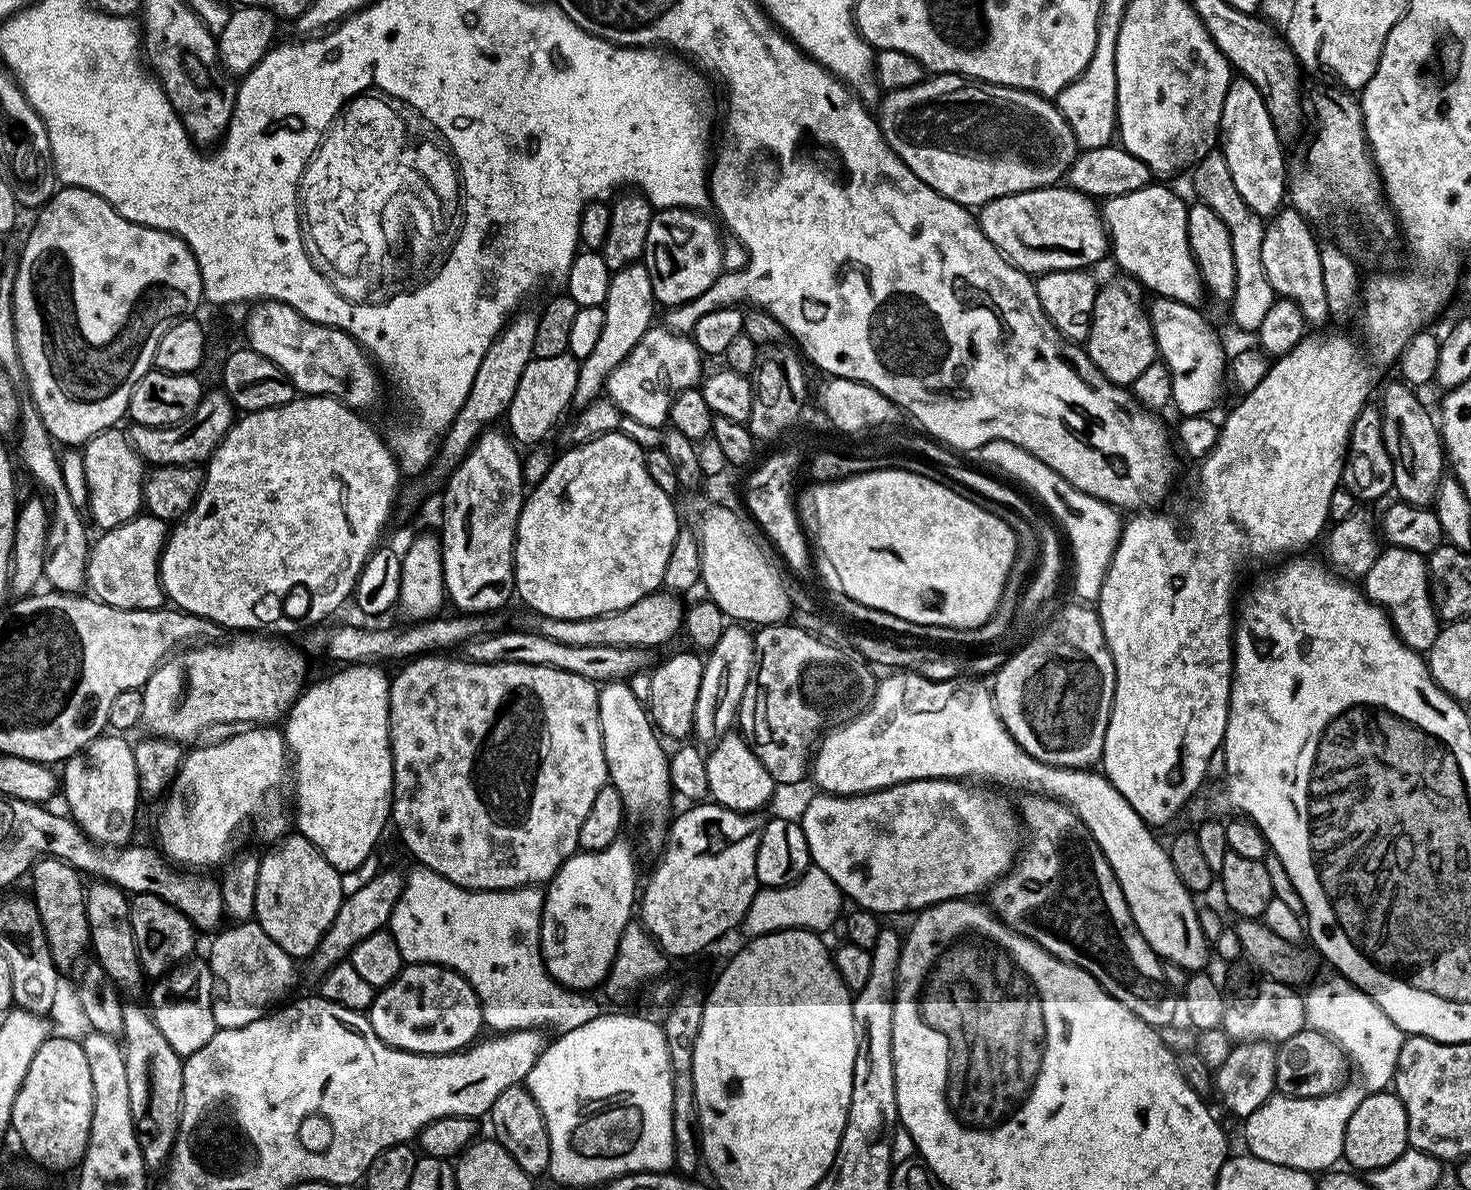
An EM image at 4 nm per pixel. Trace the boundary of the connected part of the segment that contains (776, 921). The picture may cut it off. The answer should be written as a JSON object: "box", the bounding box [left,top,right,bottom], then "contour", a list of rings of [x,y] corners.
{"box":[742,866,844,938],"contour":[[[815,866],[809,867],[802,879],[786,887],[761,887],[752,900],[742,923],[745,937],[755,938],[782,929],[800,928],[817,934],[832,927],[839,921],[844,903],[844,895],[833,879],[825,871]]]}

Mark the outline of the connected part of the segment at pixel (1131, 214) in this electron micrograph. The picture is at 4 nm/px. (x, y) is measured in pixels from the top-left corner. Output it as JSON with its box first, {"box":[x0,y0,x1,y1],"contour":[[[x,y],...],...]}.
{"box":[1103,182,1206,306],"contour":[[[1153,182],[1130,194],[1111,196],[1103,203],[1110,254],[1120,266],[1119,271],[1131,276],[1149,293],[1196,306],[1206,289],[1200,283],[1200,271],[1190,250],[1189,207],[1174,191],[1159,183]]]}

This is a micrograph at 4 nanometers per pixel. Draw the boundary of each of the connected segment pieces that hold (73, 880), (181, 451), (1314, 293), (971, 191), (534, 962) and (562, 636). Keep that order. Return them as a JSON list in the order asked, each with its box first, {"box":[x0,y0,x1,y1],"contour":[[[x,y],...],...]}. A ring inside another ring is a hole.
[{"box":[30,856,90,974],"contour":[[[45,856],[43,860],[37,860],[30,869],[31,876],[32,892],[30,891],[30,896],[35,900],[36,909],[42,918],[42,926],[46,930],[46,942],[50,942],[50,954],[54,958],[57,969],[61,973],[67,974],[72,967],[75,969],[85,959],[90,948],[88,915],[84,901],[85,881],[80,881],[83,879],[81,873],[76,869],[71,868],[66,862],[55,860],[53,856]]]},{"box":[126,390,234,466],"contour":[[[223,390],[205,391],[204,397],[198,402],[194,414],[181,424],[171,428],[151,428],[145,424],[132,424],[126,435],[132,441],[132,447],[140,455],[140,459],[152,466],[162,464],[191,464],[199,465],[211,457],[220,439],[228,433],[234,423],[234,409],[228,396]],[[233,415],[233,416],[232,416]],[[201,460],[201,462],[199,461]]]},{"box":[1262,206,1329,325],"contour":[[[1291,206],[1281,207],[1264,229],[1262,238],[1262,270],[1270,278],[1270,286],[1277,297],[1292,300],[1302,310],[1309,325],[1329,319],[1326,291],[1322,282],[1321,245],[1312,237],[1313,229],[1300,212]]]},{"box":[878,80,1078,210],"contour":[[[984,80],[957,84],[960,84],[957,88],[940,88],[933,96],[924,96],[921,100],[921,89],[919,87],[898,88],[894,92],[887,93],[883,97],[884,101],[882,101],[883,99],[879,101],[879,104],[881,104],[880,112],[878,111],[878,123],[884,140],[894,150],[894,154],[898,154],[898,158],[902,158],[902,162],[906,162],[906,166],[910,166],[910,170],[914,170],[914,174],[918,174],[918,178],[922,178],[922,182],[926,182],[926,186],[938,190],[938,194],[963,204],[969,210],[976,210],[983,205],[989,204],[994,198],[1006,198],[1010,194],[1018,194],[1026,190],[1047,188],[1065,179],[1068,167],[1076,161],[1078,145],[1072,133],[1072,127],[1068,125],[1059,107],[1049,97],[1042,96],[1039,92],[1028,92],[1025,88],[987,84]]]},{"box":[387,866,586,1034],"contour":[[[416,866],[413,869],[412,873],[407,873],[402,894],[398,898],[392,916],[387,922],[387,927],[390,929],[394,942],[405,962],[408,964],[442,964],[446,968],[454,969],[454,971],[468,979],[480,999],[480,1005],[484,1011],[484,1023],[489,1029],[493,1028],[491,1030],[493,1033],[503,1034],[505,1032],[516,1032],[519,1028],[543,1026],[545,1029],[553,1028],[553,1033],[559,1034],[569,1032],[584,1024],[586,1019],[586,1013],[584,1013],[585,993],[580,990],[569,990],[560,987],[544,965],[544,956],[540,952],[540,915],[544,912],[544,892],[539,887],[513,888],[507,892],[472,892],[469,888],[454,886],[454,882],[442,878],[442,874],[434,874],[434,870],[429,868]]]},{"box":[527,590,685,650],"contour":[[[657,590],[651,596],[634,602],[634,606],[626,606],[626,610],[618,610],[610,614],[598,614],[594,618],[550,618],[549,616],[529,615],[527,627],[533,632],[552,638],[566,646],[622,646],[623,648],[646,648],[655,650],[659,644],[664,644],[677,631],[681,631],[684,623],[685,605],[680,605],[675,595],[667,590]]]}]

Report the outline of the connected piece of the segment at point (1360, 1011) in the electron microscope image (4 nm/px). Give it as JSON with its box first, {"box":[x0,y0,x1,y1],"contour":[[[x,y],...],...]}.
{"box":[1243,974,1406,1174],"contour":[[[1332,974],[1329,980],[1315,984],[1302,996],[1307,1027],[1314,1032],[1328,1033],[1347,1056],[1354,1075],[1335,1092],[1327,1092],[1324,1096],[1298,1098],[1274,1094],[1262,1107],[1254,1110],[1254,1114],[1250,1114],[1243,1124],[1249,1153],[1266,1162],[1320,1174],[1341,1163],[1346,1122],[1350,1122],[1350,1114],[1358,1110],[1358,1102],[1362,1102],[1362,1098],[1366,1098],[1370,1092],[1385,1091],[1393,1083],[1398,1066],[1398,1050],[1402,1050],[1406,1036],[1398,1026],[1394,1026],[1394,1022],[1390,1022],[1390,1018],[1386,1018],[1386,1014],[1382,1014],[1380,1007],[1362,989],[1353,986],[1343,976]]]}

